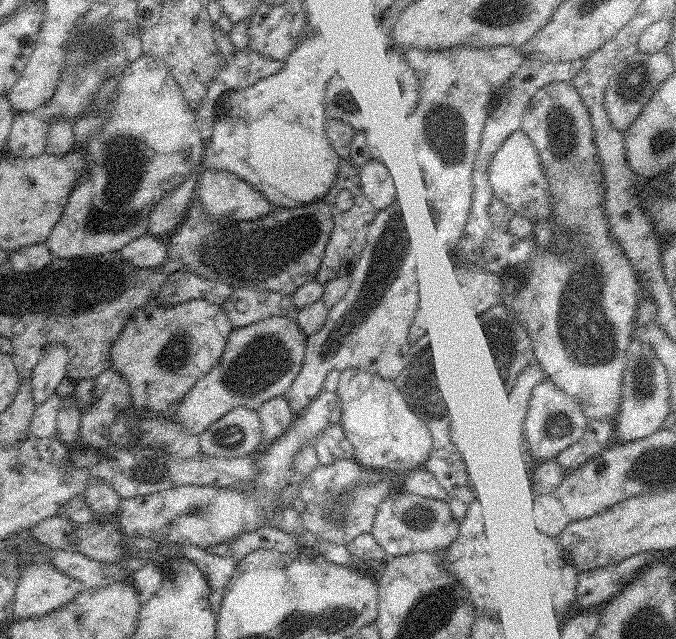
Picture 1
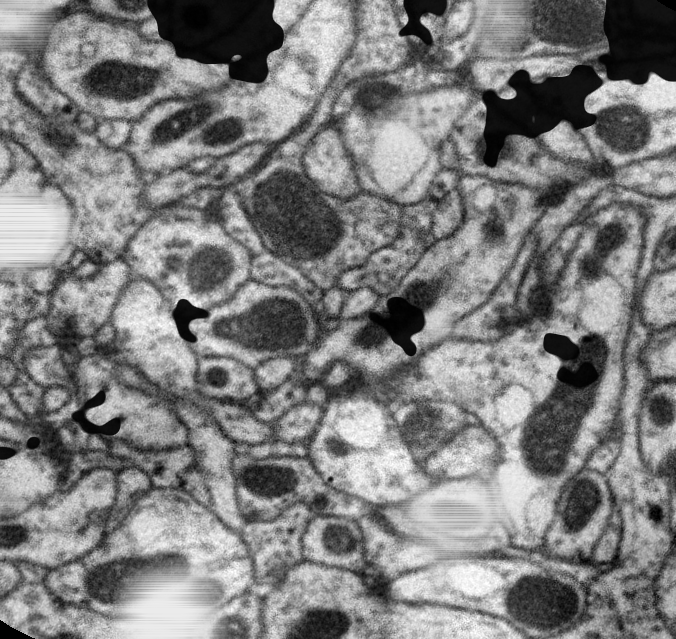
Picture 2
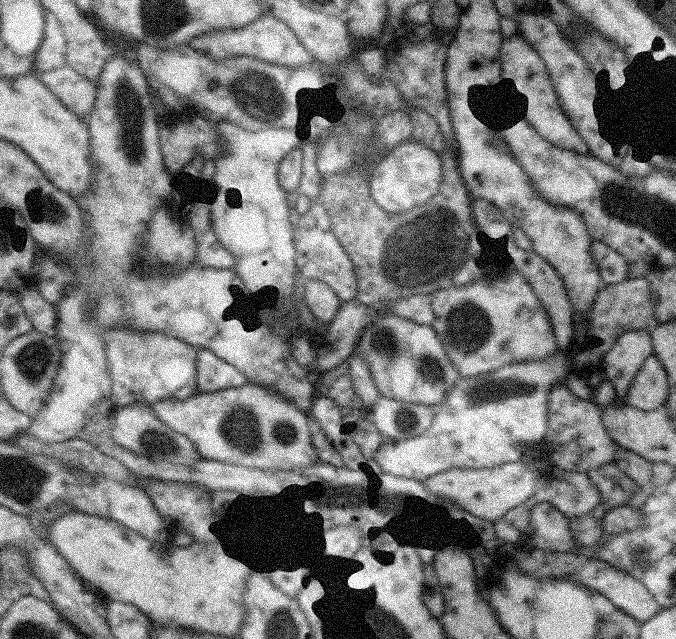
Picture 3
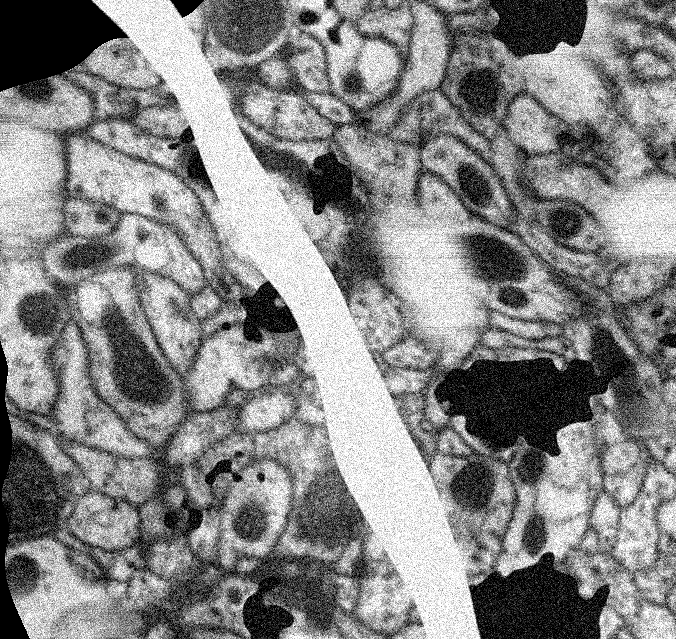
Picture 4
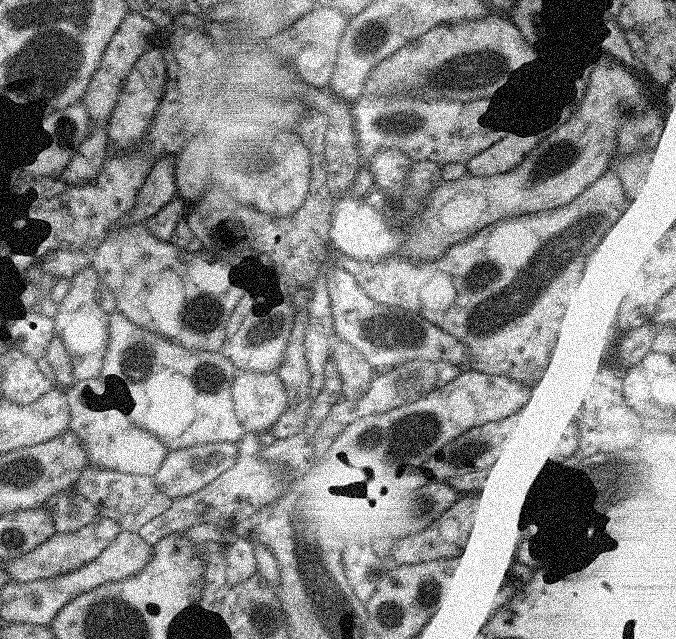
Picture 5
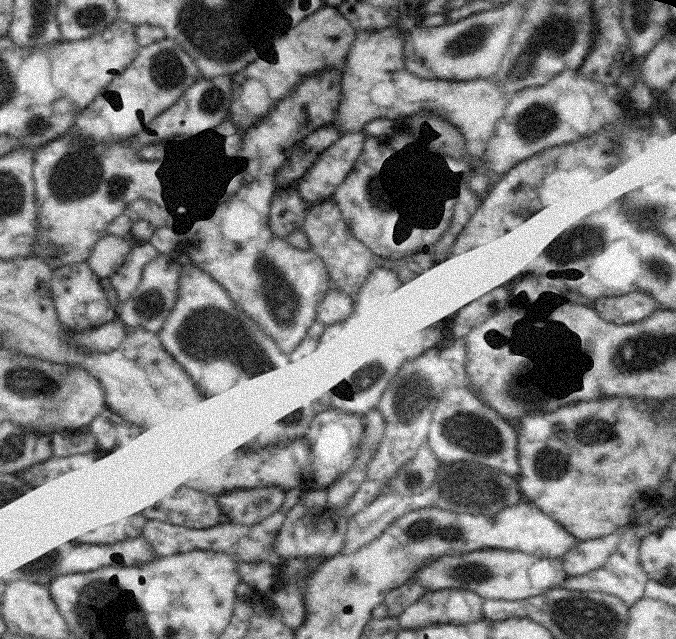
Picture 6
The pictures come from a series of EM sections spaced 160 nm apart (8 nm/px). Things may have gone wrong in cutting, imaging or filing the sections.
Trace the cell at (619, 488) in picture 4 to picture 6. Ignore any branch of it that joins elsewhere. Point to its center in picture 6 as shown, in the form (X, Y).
(243, 508)

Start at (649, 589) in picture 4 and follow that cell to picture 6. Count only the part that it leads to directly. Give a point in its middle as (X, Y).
(67, 443)

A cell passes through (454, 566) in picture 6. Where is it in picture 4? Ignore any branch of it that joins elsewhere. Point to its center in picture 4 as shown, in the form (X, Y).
(475, 181)

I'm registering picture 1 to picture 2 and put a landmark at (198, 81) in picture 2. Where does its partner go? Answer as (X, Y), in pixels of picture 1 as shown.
(92, 177)

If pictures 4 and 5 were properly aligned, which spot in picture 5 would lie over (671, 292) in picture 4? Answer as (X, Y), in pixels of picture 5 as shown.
(317, 577)

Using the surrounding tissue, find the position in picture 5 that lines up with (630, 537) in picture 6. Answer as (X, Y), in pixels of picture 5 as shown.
(610, 386)

